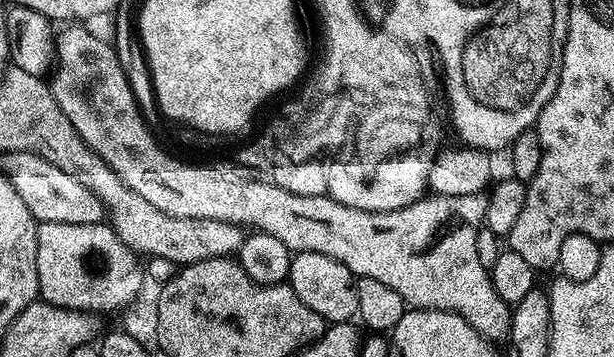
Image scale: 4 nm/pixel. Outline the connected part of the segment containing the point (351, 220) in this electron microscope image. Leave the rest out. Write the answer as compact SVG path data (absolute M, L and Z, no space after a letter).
M70 24L65 27L66 31L59 33L56 38L56 69L53 71L52 89L54 91L54 99L56 104L60 104L60 112L64 112L64 116L68 116L68 120L72 124L72 128L76 128L76 132L80 132L80 136L84 140L84 144L88 144L88 148L92 148L105 162L111 166L118 175L124 180L124 184L128 184L128 188L132 188L132 192L136 192L140 196L144 196L144 200L148 200L148 204L152 204L156 208L160 208L160 212L168 212L168 216L180 216L181 218L203 218L204 220L220 220L227 222L233 226L241 226L249 228L254 232L263 234L271 234L276 236L276 240L280 240L280 244L284 244L294 254L300 252L320 252L332 256L332 260L340 260L355 276L371 278L372 280L381 280L384 284L388 284L388 288L393 288L395 292L400 292L400 296L406 302L407 307L416 310L447 310L453 314L458 314L465 320L481 338L487 340L495 340L494 338L505 339L510 332L510 315L512 313L511 303L500 300L500 292L496 292L496 288L490 279L490 271L487 266L480 264L480 256L476 256L476 240L478 234L484 229L486 220L486 194L473 194L472 196L444 196L443 194L431 193L429 196L423 196L418 201L410 206L405 206L399 210L389 210L388 212L371 212L368 210L357 210L351 206L347 206L345 202L338 202L335 198L329 197L326 194L320 196L296 196L292 192L288 192L284 188L280 188L271 180L261 182L258 176L246 180L238 180L231 177L231 171L217 170L214 166L193 166L190 162L181 162L178 158L173 158L170 154L165 154L158 147L156 139L150 135L151 127L147 125L145 119L139 113L137 100L134 98L133 89L127 78L127 67L124 65L123 59L118 59L118 54L105 42L102 38L97 38L90 30L85 30L86 26L82 24Z

